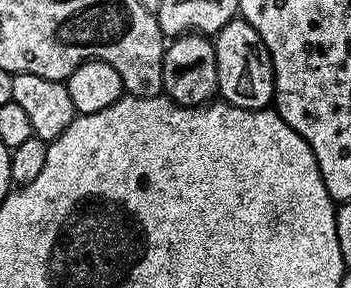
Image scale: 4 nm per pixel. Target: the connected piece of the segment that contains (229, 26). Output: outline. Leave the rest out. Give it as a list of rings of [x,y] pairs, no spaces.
[[[243,18],[226,22],[220,32],[215,33],[216,65],[218,66],[218,92],[223,103],[243,108],[266,108],[273,103],[274,66],[266,42]]]

